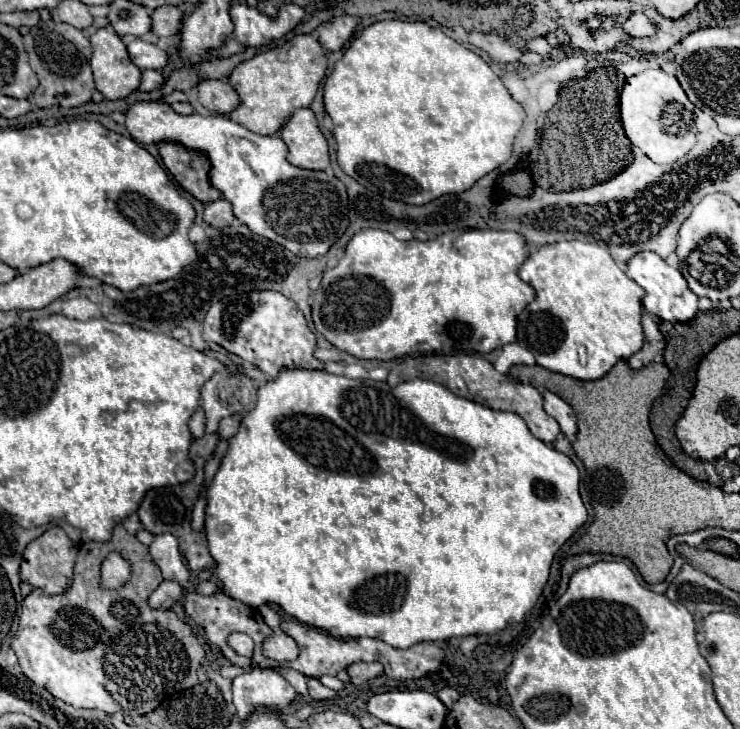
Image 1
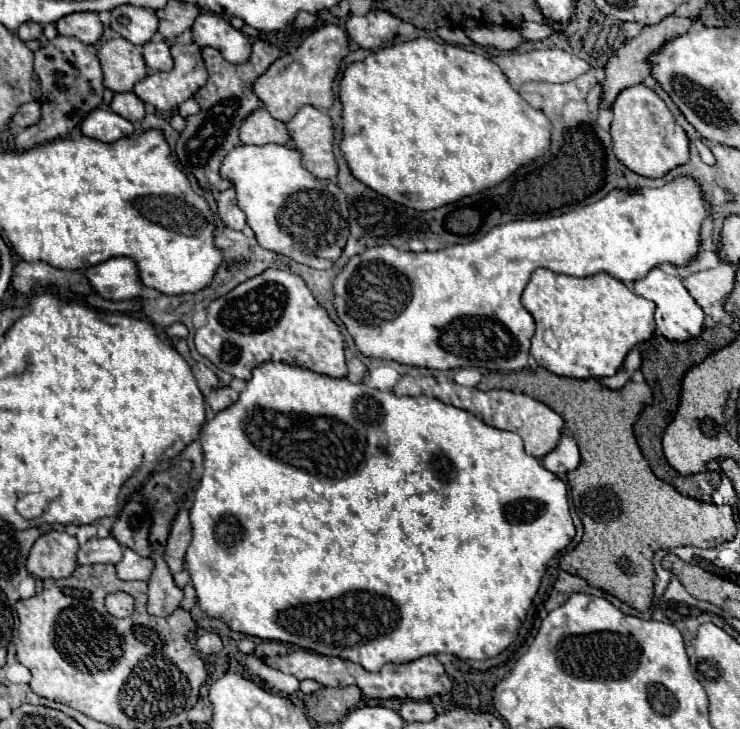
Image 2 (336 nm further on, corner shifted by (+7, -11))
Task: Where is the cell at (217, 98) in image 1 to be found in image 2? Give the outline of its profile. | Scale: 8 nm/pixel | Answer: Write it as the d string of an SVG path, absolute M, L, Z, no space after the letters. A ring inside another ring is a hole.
M259 107L241 123L239 139L245 145L285 145L289 141L289 135L283 123L275 121L265 107Z

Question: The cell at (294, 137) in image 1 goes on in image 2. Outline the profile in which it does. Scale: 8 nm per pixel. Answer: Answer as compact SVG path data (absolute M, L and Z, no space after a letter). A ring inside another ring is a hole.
M301 107L287 123L295 149L301 153L301 165L319 179L335 179L337 163L333 155L333 123L325 111Z

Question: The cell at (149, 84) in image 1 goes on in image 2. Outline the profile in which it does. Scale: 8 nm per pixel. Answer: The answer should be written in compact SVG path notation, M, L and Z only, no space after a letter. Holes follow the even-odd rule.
M117 93L111 101L111 109L117 115L123 115L125 119L131 119L133 123L139 123L145 117L145 103L133 93Z

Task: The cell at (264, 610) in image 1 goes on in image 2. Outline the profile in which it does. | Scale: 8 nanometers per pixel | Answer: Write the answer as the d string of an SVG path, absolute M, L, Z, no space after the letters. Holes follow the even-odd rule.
M259 641L257 649L255 649L255 655L259 659L265 659L265 657L273 657L273 655L285 655L289 653L289 645L281 643L281 641Z

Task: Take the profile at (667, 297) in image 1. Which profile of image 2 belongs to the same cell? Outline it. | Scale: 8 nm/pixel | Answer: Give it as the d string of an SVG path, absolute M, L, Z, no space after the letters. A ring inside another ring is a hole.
M651 269L647 277L633 283L633 291L645 299L651 299L655 307L655 325L657 331L667 337L669 341L687 341L693 337L699 337L703 331L703 311L701 307L691 299L687 289L683 287L681 279L675 275L667 275L659 269Z

